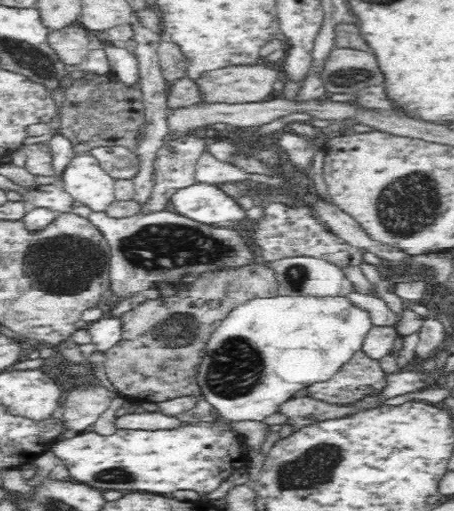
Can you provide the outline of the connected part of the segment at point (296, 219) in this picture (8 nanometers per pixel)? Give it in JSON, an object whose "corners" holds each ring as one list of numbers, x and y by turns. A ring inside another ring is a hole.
{"corners":[[269,203,264,217,254,227,254,240,262,247,263,257,269,262,279,258,315,257,336,265,362,263,362,253,358,247,351,246,331,230,326,231,320,221,312,217,310,207,287,207,283,204]]}

